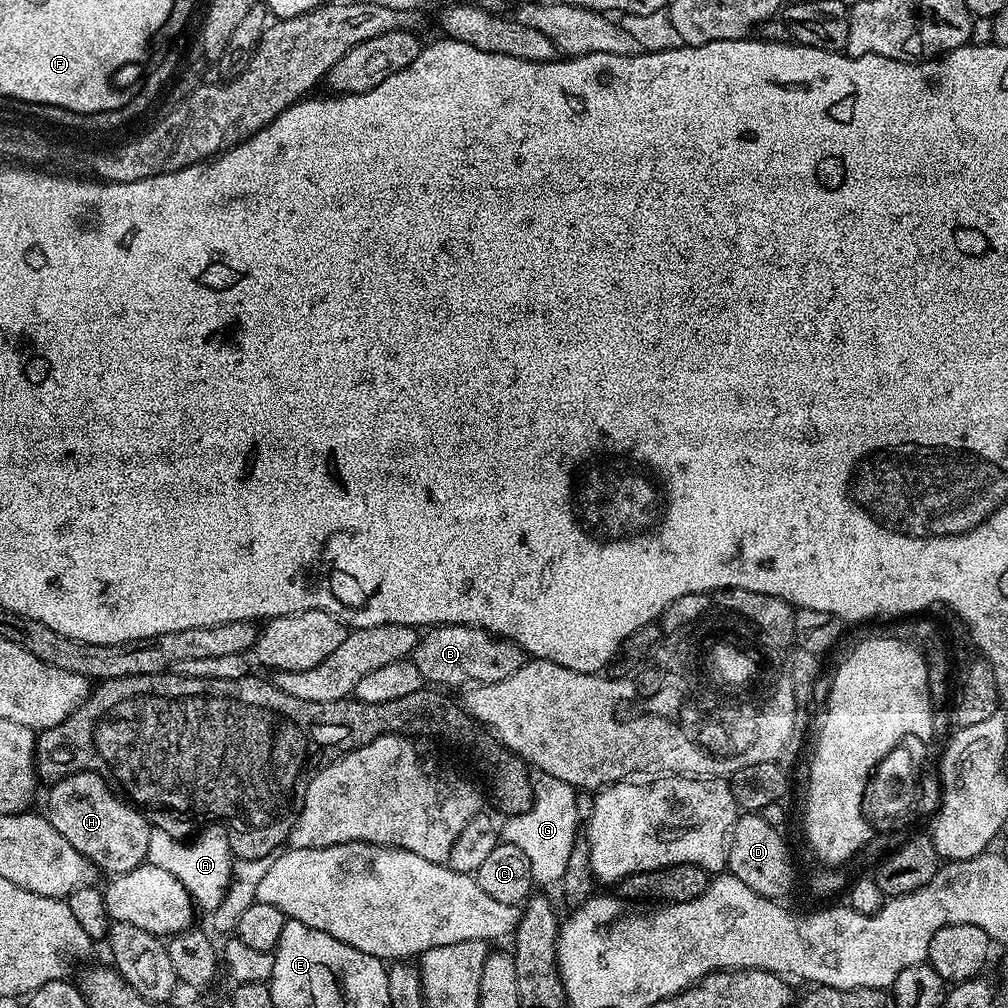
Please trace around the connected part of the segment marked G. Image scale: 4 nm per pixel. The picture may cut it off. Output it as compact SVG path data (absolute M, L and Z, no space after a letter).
M537 771L532 778L532 805L517 816L509 816L502 824L503 843L518 846L530 861L530 874L537 885L560 882L566 874L567 862L574 850L578 821L578 792L566 782Z

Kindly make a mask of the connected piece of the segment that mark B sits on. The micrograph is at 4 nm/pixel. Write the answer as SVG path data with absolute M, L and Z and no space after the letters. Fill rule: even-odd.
M441 624L427 629L410 658L429 685L445 689L502 682L526 663L524 649L513 640L497 638L482 628L467 628L465 624Z

